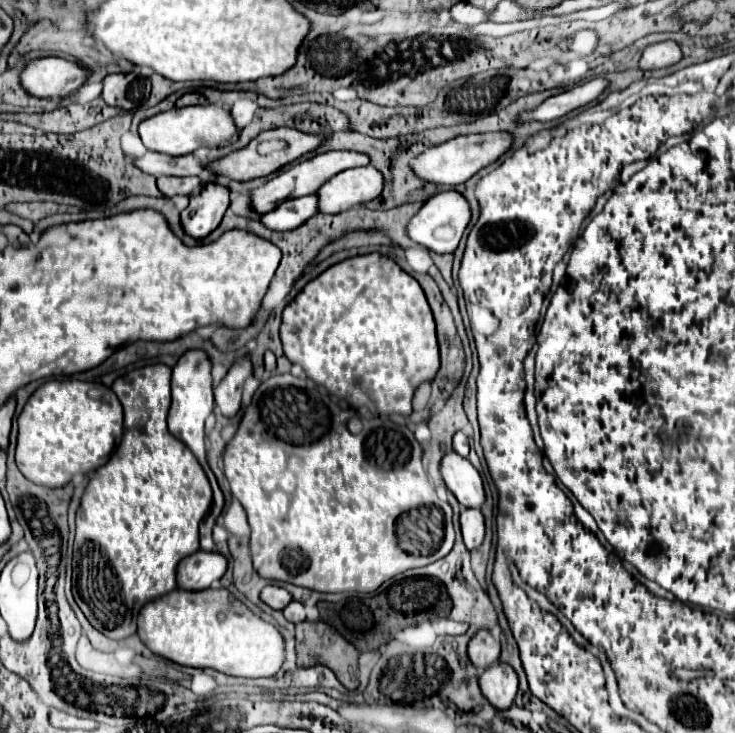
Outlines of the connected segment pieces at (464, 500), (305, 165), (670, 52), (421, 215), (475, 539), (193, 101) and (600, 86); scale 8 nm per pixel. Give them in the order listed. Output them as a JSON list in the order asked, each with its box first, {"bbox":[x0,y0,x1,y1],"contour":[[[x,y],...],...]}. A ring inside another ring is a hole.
[{"bbox":[441,453,485,507],"contour":[[[447,453],[441,461],[441,475],[463,507],[481,507],[485,503],[485,487],[479,471],[469,459],[457,453]]]},{"bbox":[249,151,369,215],"contour":[[[327,151],[327,153],[319,153],[319,155],[315,155],[311,159],[305,159],[305,161],[297,161],[293,165],[289,165],[289,169],[279,171],[265,185],[249,191],[251,211],[263,215],[267,211],[273,211],[279,203],[283,203],[287,199],[295,199],[295,197],[303,197],[303,195],[313,195],[333,175],[337,175],[337,173],[341,173],[345,169],[351,169],[351,167],[363,167],[367,163],[369,163],[369,157],[363,155],[363,153],[355,153],[355,151]]]},{"bbox":[639,41,681,71],"contour":[[[663,41],[663,43],[653,43],[649,45],[639,61],[639,69],[647,71],[647,69],[661,69],[661,67],[669,67],[675,65],[681,59],[681,49],[675,41]]]},{"bbox":[407,191,471,253],"contour":[[[441,191],[427,199],[423,207],[413,215],[413,219],[407,225],[407,235],[411,241],[427,247],[429,251],[435,253],[453,253],[461,241],[461,235],[471,219],[471,209],[469,203],[465,201],[463,195],[457,191]]]},{"bbox":[461,509,485,551],"contour":[[[479,509],[461,511],[461,533],[469,551],[481,547],[485,539],[485,519]]]},{"bbox":[175,91,207,107],"contour":[[[193,91],[193,93],[185,93],[175,105],[177,105],[177,107],[185,107],[185,105],[189,107],[189,105],[203,105],[205,101],[207,101],[207,99],[205,99],[201,93]]]},{"bbox":[517,79,607,123],"contour":[[[591,79],[583,85],[577,85],[573,89],[567,89],[559,95],[553,95],[549,99],[545,99],[537,109],[531,109],[531,111],[523,111],[517,119],[517,123],[525,123],[525,121],[555,121],[563,115],[567,115],[569,111],[577,109],[577,107],[583,107],[591,101],[595,101],[603,89],[607,87],[607,79]]]}]

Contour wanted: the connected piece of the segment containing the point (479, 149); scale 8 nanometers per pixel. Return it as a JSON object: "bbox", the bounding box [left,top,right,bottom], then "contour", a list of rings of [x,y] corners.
{"bbox":[411,133,511,185],"contour":[[[481,133],[481,135],[465,135],[465,137],[455,137],[451,141],[445,141],[441,145],[425,149],[419,159],[411,165],[413,173],[423,179],[425,183],[435,183],[435,185],[459,185],[471,179],[479,169],[491,165],[497,161],[511,145],[511,137],[507,133]]]}

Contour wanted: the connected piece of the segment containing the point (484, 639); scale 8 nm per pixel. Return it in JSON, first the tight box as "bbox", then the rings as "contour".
{"bbox":[469,629,501,671],"contour":[[[479,629],[475,637],[469,641],[469,659],[479,671],[493,665],[499,659],[499,653],[501,653],[501,645],[489,633],[489,629]]]}

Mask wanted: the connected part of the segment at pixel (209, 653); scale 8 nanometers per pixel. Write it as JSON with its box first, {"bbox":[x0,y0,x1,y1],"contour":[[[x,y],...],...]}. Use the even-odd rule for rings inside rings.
{"bbox":[137,589,285,677],"contour":[[[173,589],[145,605],[137,619],[139,637],[147,649],[187,667],[215,669],[235,677],[273,677],[285,661],[281,633],[235,599],[227,589]]]}

